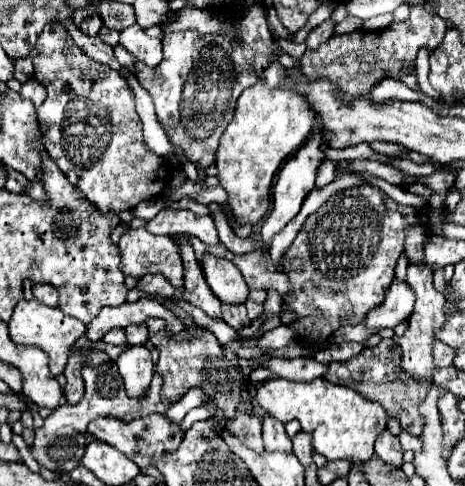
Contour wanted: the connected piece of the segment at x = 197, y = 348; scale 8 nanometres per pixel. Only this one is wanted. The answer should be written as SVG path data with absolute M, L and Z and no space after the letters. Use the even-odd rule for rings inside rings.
M168 303L168 309L172 309L184 323L186 323L186 331L194 331L194 339L192 341L170 341L166 337L166 323L162 319L148 319L146 327L148 327L148 339L152 341L152 345L158 349L160 357L156 363L156 371L160 375L164 375L164 387L160 391L160 395L164 395L164 401L168 403L176 403L184 397L184 393L188 393L188 389L192 387L200 387L208 399L212 399L224 413L224 419L232 421L232 415L236 415L238 407L240 407L240 391L244 387L248 387L248 383L240 383L240 377L234 375L234 367L224 361L224 353L222 347L218 343L218 339L206 331L206 329L198 329L194 325L192 319L188 319L188 315L184 315L182 309L176 309ZM218 359L218 361L216 361ZM222 359L222 361L220 361Z

